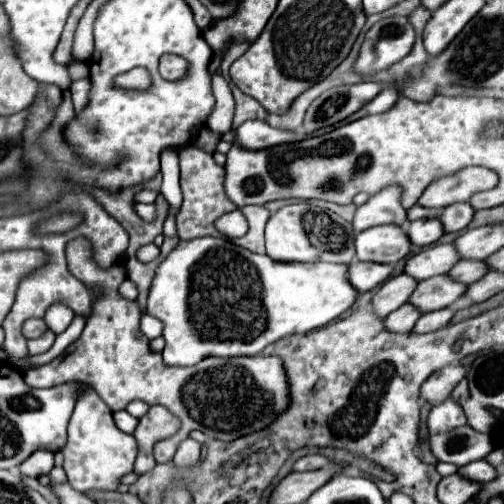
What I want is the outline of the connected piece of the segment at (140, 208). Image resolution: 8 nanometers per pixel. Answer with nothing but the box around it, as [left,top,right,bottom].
[136,203,156,223]

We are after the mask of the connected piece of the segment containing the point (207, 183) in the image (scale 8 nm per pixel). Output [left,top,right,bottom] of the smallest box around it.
[176,144,238,239]

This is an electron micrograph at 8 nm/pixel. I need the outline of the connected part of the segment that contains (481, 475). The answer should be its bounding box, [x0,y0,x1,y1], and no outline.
[458,461,496,483]

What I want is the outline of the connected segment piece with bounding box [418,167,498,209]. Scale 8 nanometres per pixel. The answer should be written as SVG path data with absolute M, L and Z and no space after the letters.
M466 167L456 175L438 179L428 185L420 197L420 205L428 209L444 209L452 203L468 201L472 193L496 187L498 175L486 167Z

